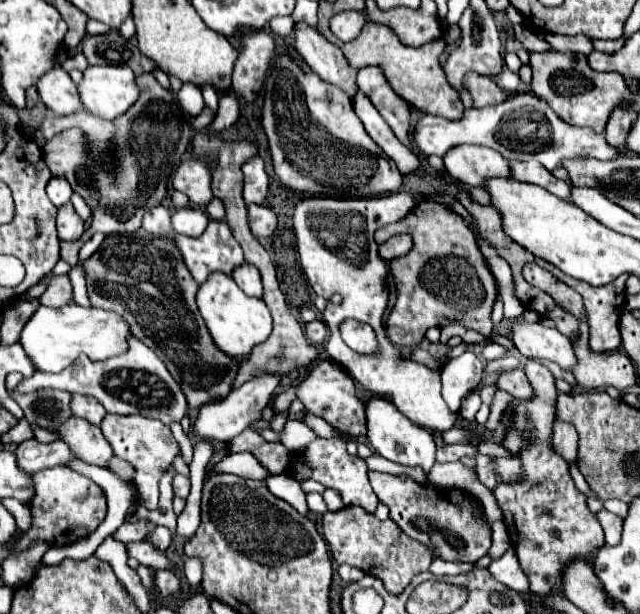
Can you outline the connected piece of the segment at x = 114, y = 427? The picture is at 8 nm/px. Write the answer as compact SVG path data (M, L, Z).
M107 415L101 423L103 435L113 447L113 453L119 459L125 459L133 463L137 475L133 479L137 493L139 493L139 503L145 505L147 509L157 509L159 503L159 479L161 475L171 467L173 457L179 453L179 445L171 433L169 427L165 427L157 419L145 419L141 415Z

